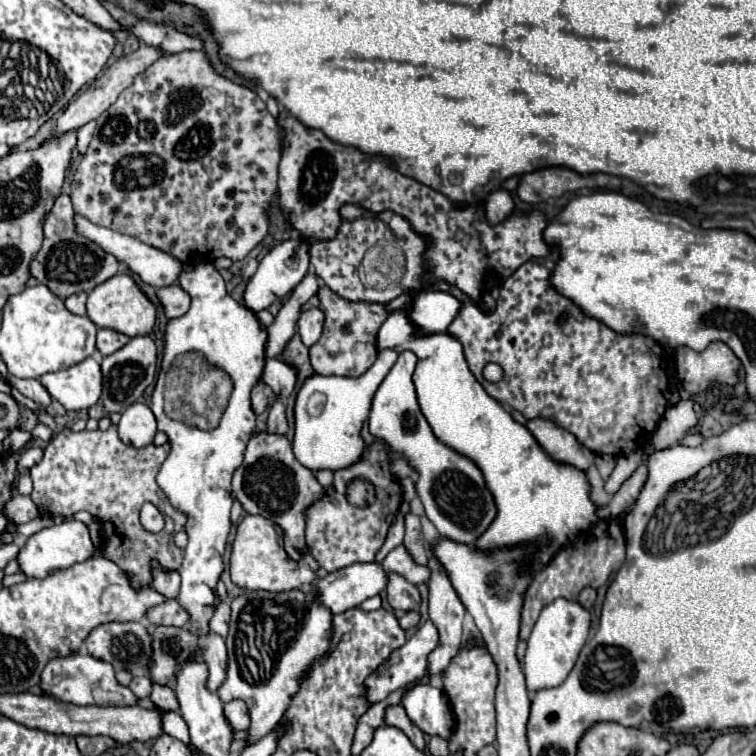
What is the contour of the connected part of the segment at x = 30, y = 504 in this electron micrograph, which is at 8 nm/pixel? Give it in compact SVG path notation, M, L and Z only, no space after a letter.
M13 494L11 500L5 504L5 510L3 510L5 518L13 524L25 524L29 520L33 520L39 510L35 506L35 502L29 498L29 496L23 496L23 494Z

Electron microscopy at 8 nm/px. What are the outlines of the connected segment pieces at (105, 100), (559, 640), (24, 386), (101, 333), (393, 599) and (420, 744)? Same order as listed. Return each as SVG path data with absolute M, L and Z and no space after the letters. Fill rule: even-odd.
M141 44L139 50L135 50L133 54L127 54L127 56L123 56L121 60L117 60L115 64L107 66L107 68L101 72L101 76L99 76L87 90L83 90L73 102L69 102L67 110L65 110L65 112L59 116L59 120L57 120L55 132L61 134L61 132L73 130L73 128L81 128L81 126L85 126L89 120L99 118L99 114L103 114L103 112L119 98L119 94L135 82L135 76L143 74L143 72L145 72L153 62L157 62L161 56L163 56L163 50L161 50L159 46Z
M557 598L541 610L533 632L527 640L527 652L523 660L523 672L527 678L527 690L535 692L541 688L559 686L571 672L583 644L587 642L591 628L591 614L579 602Z
M9 376L7 380L9 380L9 384L13 384L23 396L35 400L37 404L41 404L41 406L45 406L45 408L51 404L51 396L49 396L49 392L45 390L45 386L43 386L39 380L21 380L21 378L15 378L15 376Z
M99 328L97 330L97 350L107 356L107 354L113 354L115 350L123 348L125 344L129 342L129 336L121 334L121 332L115 332L111 328Z
M389 574L387 582L387 600L395 610L419 610L421 606L421 594L415 584L407 582L401 574Z
M395 704L395 706L387 706L385 708L385 724L389 726L389 722L395 724L395 728L403 730L409 740L419 748L419 750L425 750L425 740L423 740L423 732L407 718L405 714L405 708L401 704Z

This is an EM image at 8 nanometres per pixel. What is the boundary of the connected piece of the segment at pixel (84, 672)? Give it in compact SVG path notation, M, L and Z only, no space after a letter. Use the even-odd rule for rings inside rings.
M71 652L67 656L57 656L47 662L47 666L41 672L41 682L39 688L45 696L55 698L59 702L71 702L77 706L131 706L135 704L135 696L127 686L121 686L115 680L115 670L109 662L99 660L91 654L81 654L81 652Z

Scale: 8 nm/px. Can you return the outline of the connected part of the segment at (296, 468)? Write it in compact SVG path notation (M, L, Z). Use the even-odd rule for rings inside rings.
M253 432L243 462L233 474L233 498L241 502L247 514L261 514L279 524L285 532L289 556L299 560L299 552L305 550L303 510L323 496L323 486L309 468L297 462L291 442L283 434Z

